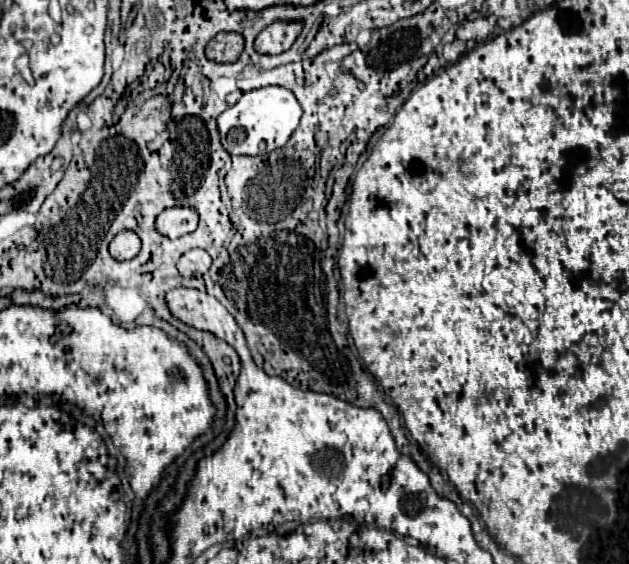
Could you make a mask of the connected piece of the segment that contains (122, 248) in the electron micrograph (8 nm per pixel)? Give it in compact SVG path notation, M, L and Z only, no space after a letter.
M132 230L120 232L112 242L110 242L110 254L116 260L130 260L138 254L140 250L140 238Z

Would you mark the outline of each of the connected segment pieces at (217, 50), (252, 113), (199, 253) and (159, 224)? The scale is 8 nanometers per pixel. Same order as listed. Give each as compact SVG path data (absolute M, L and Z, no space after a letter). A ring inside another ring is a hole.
M220 32L216 34L208 46L206 56L214 62L236 62L244 50L244 38L238 32Z
M264 86L258 90L250 90L238 98L236 104L228 106L218 116L218 130L222 136L222 146L232 154L246 154L246 156L258 156L264 152L272 152L276 148L282 148L292 132L298 128L302 116L302 108L296 100L296 96L282 86Z
M194 248L194 250L188 250L186 254L182 254L182 258L180 258L180 262L178 262L178 270L180 270L182 276L190 278L190 276L200 276L200 274L208 272L210 264L212 264L210 254L208 254L206 250L202 250L202 248ZM190 270L192 270L192 272L196 270L198 274L188 274Z
M166 208L156 218L156 228L160 234L168 238L180 238L184 234L194 232L198 226L198 212L194 208Z

